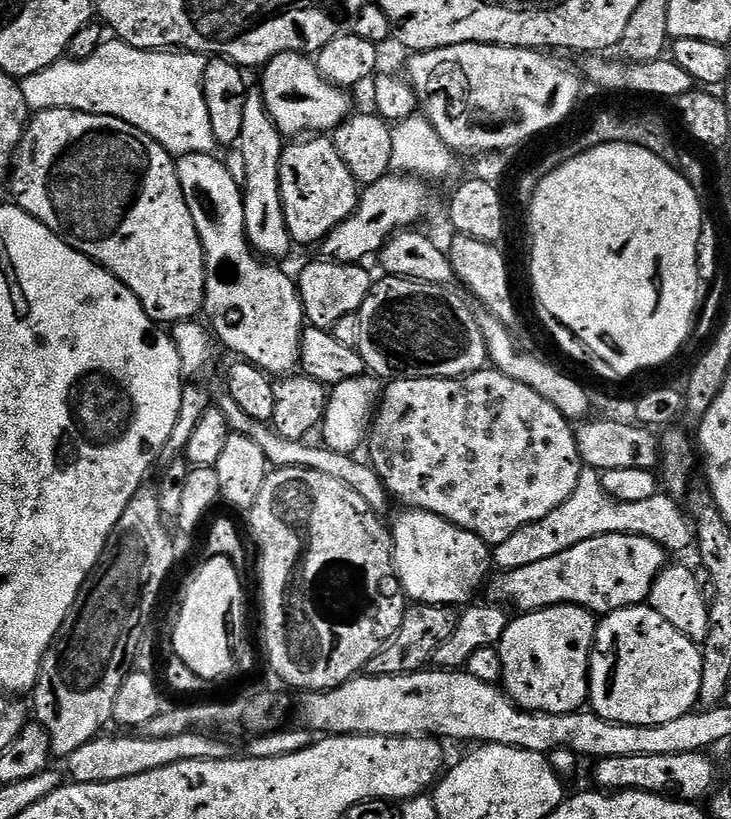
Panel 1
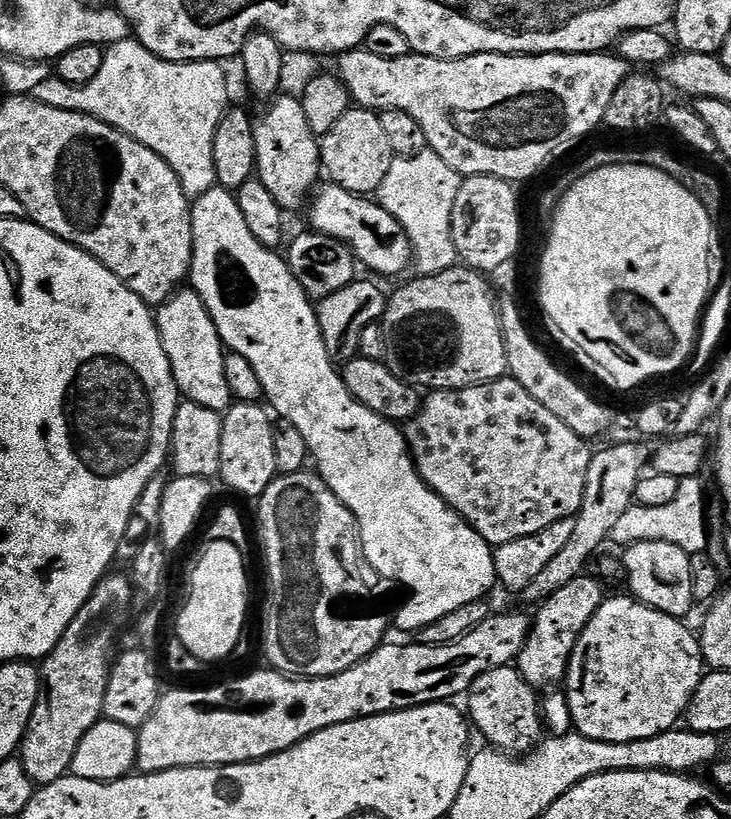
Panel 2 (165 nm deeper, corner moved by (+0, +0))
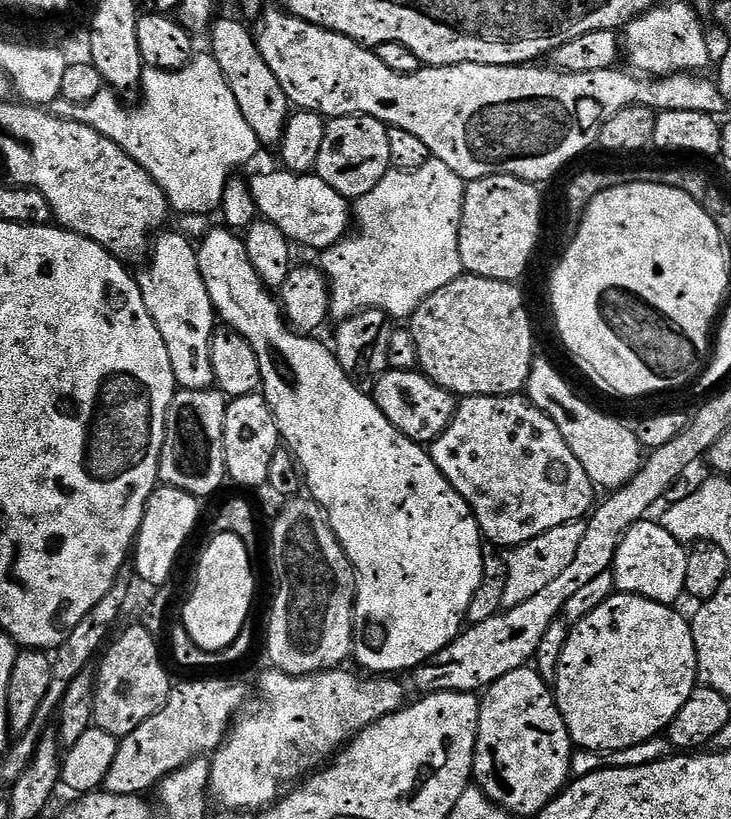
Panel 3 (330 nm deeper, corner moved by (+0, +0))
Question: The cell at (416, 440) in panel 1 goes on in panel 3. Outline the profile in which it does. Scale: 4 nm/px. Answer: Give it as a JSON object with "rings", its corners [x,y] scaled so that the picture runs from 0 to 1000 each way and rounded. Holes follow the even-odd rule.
{"rings":[[[721,482],[633,485],[624,495],[616,520],[591,538],[588,556],[610,589],[637,608],[669,665],[699,672],[725,662],[725,657],[736,657],[736,652],[747,652],[747,647],[758,647],[758,642],[799,635],[811,624],[813,592],[802,574],[796,574],[796,564],[791,564],[785,549],[774,545],[769,525],[758,520],[747,504],[732,498]]]}

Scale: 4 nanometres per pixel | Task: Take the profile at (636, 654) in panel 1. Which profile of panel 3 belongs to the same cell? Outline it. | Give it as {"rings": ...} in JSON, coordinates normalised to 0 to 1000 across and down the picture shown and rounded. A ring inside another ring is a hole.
{"rings":[[[839,725],[818,745],[787,758],[763,808],[758,849],[789,915],[830,921],[899,902],[938,862],[938,852],[955,838],[952,790],[943,753],[925,745],[877,728]]]}

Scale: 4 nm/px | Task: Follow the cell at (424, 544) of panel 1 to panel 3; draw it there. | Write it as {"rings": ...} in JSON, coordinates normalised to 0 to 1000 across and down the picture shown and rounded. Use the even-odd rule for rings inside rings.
{"rings":[[[311,276],[300,277],[286,277],[285,283],[271,298],[276,344],[282,344],[282,354],[287,359],[287,369],[295,379],[297,387],[311,399],[331,408],[342,418],[342,422],[347,422],[347,432],[353,432],[358,482],[375,505],[375,515],[380,515],[384,538],[391,543],[394,551],[404,556],[405,565],[419,582],[420,600],[421,596],[427,600],[423,601],[425,609],[443,621],[449,631],[449,641],[457,647],[462,662],[476,679],[476,685],[487,695],[487,735],[482,755],[482,790],[487,794],[492,794],[492,791],[525,791],[525,797],[521,799],[520,807],[514,811],[516,818],[520,819],[516,822],[547,823],[542,821],[550,819],[551,816],[568,818],[572,812],[581,811],[587,803],[599,799],[616,784],[621,784],[632,770],[632,763],[636,761],[640,750],[640,741],[654,720],[654,711],[659,711],[659,701],[662,700],[665,669],[659,663],[657,639],[651,635],[651,629],[643,623],[637,608],[632,608],[632,603],[627,603],[627,598],[621,598],[621,593],[616,593],[616,589],[610,589],[605,574],[599,574],[599,569],[594,569],[590,556],[569,538],[555,535],[547,529],[531,514],[528,505],[523,505],[523,501],[517,501],[514,490],[509,487],[505,480],[497,479],[494,474],[484,471],[484,466],[479,466],[479,462],[462,442],[458,429],[450,421],[447,425],[440,416],[432,415],[438,413],[428,413],[425,409],[405,404],[389,389],[389,377],[384,376],[382,365],[363,349],[358,339],[353,339],[347,325],[342,325],[342,315],[337,310],[332,292],[319,280]]]}

